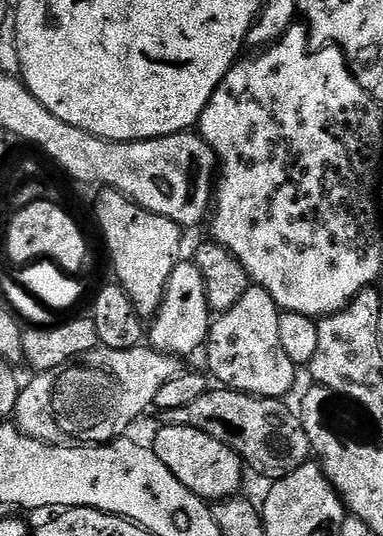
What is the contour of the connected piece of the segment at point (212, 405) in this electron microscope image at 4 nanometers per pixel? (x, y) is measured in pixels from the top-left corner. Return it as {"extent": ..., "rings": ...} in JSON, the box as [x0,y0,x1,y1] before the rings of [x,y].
{"extent":[159,388,311,480],"rings":[[[210,388],[192,404],[160,411],[159,417],[164,425],[190,426],[207,432],[207,436],[215,436],[215,440],[235,451],[248,469],[250,466],[255,473],[276,480],[295,472],[295,468],[311,458],[307,432],[303,432],[298,411],[287,403],[279,398],[260,398],[228,388]]]}

